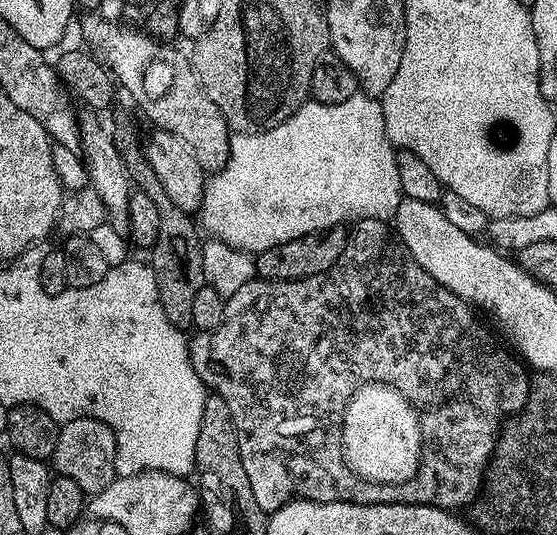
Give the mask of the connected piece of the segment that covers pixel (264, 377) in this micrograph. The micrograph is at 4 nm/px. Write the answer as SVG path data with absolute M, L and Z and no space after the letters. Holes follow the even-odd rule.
M376 219L357 222L349 230L346 246L340 259L336 259L336 263L332 263L328 271L299 281L255 279L244 284L244 287L231 297L225 298L225 308L223 322L218 327L206 332L195 332L195 337L189 338L190 362L207 390L210 393L218 393L220 399L228 403L228 411L232 411L232 423L236 427L236 435L240 443L240 463L244 463L248 483L252 483L252 499L263 514L275 513L280 507L284 507L289 501L295 499L319 501L320 503L351 501L357 505L379 505L380 503L434 505L437 509L451 511L465 510L479 500L484 489L486 470L493 458L494 447L498 444L499 432L507 419L520 413L526 406L526 401L530 398L532 377L527 366L521 360L515 359L509 348L501 349L494 342L493 335L488 330L482 329L481 323L474 318L475 310L467 301L460 299L452 291L448 291L448 287L436 283L436 279L432 279L432 275L428 275L428 271L424 271L424 267L416 263L408 247L387 222ZM366 377L386 377L386 381L398 381L398 385L402 385L402 389L406 389L406 393L410 393L410 397L418 401L418 409L422 409L420 412L422 457L419 469L414 477L402 484L366 481L350 469L348 463L337 455L335 448L322 449L322 429L338 421L338 409L342 409L342 401L346 401L346 393L350 393L350 389L354 389L358 381L366 381Z

